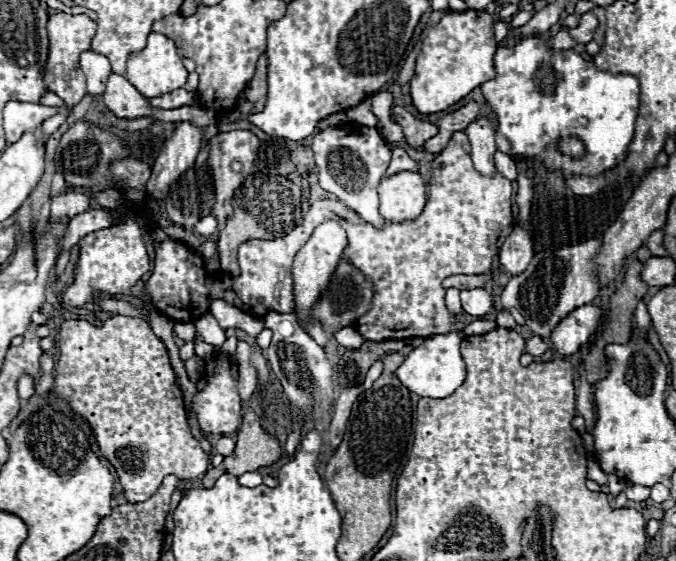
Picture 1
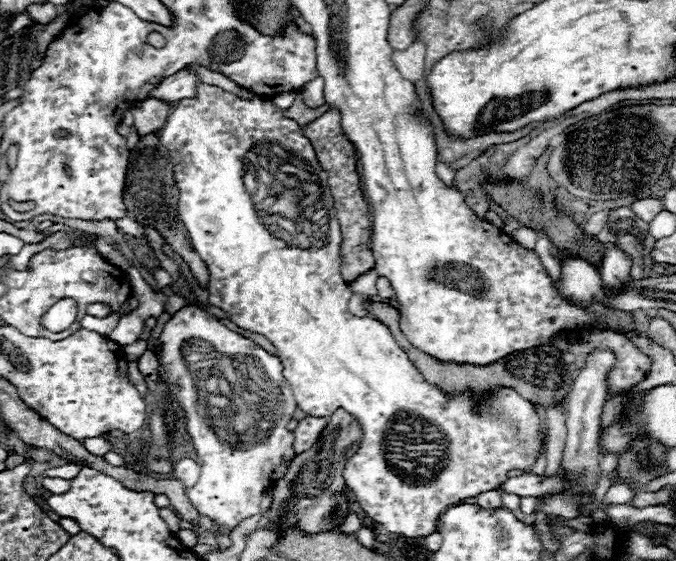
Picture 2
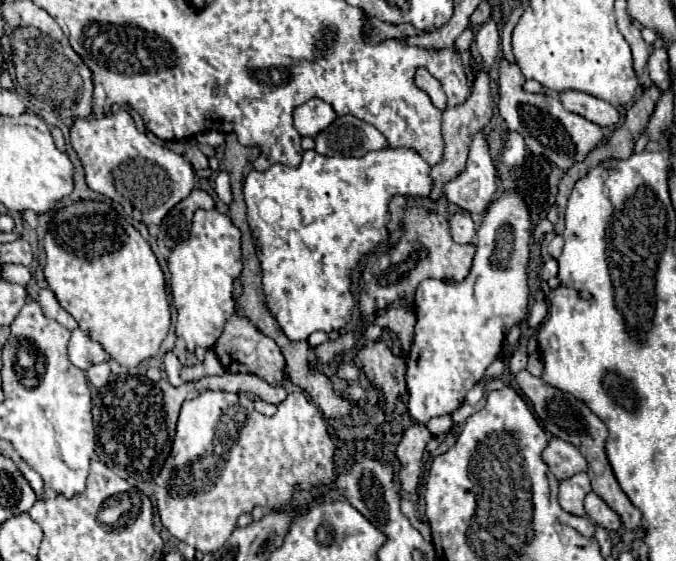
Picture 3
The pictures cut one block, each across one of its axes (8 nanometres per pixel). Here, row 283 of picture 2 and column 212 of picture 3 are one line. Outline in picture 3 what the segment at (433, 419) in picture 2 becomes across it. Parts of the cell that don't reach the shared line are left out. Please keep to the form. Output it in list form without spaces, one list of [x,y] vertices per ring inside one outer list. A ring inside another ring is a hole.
[[[196,210],[190,236],[172,248],[168,268],[172,274],[172,300],[178,310],[176,336],[186,342],[188,352],[194,352],[196,346],[212,348],[234,312],[232,282],[242,272],[240,230],[218,210]]]

